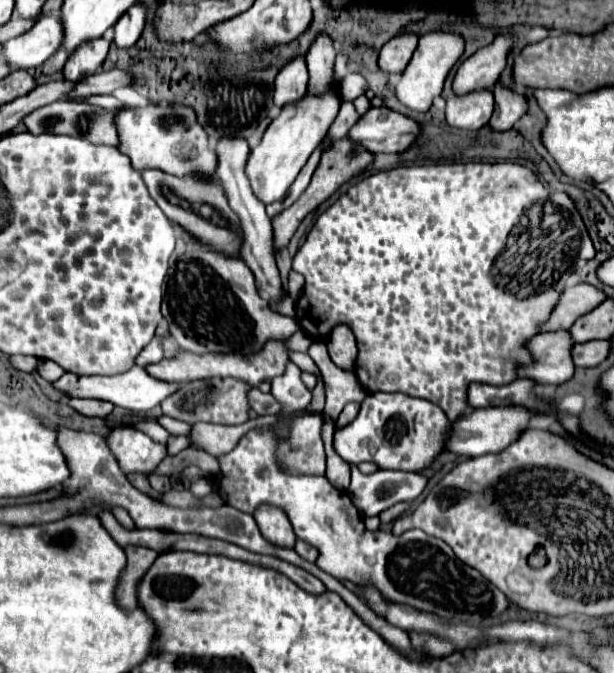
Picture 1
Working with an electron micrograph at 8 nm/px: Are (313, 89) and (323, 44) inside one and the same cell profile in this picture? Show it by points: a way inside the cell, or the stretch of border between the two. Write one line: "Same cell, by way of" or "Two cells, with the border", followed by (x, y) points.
Same cell, by way of (320, 67)

